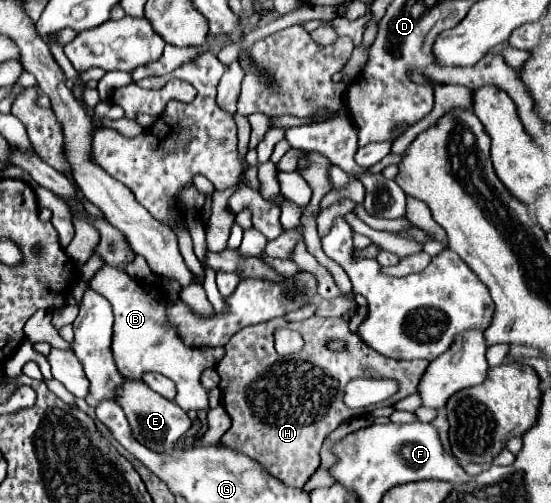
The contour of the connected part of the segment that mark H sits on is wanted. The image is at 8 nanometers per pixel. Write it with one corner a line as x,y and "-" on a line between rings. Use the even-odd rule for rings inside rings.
284,317
272,319
268,323
252,325
242,331
238,331
226,345
224,345
224,357
216,365
216,371
220,375
220,391
222,391
222,405
232,417
232,427
222,435
222,445
238,449
248,453
252,459
262,463
274,477
284,481
292,487
302,487
310,475
318,469
320,459
320,447
328,433
332,433
338,425
344,421
350,421
352,417
364,415
364,409
350,409
344,405
344,387
350,379
356,377
392,377
400,383
400,391
392,397
392,405
416,391
416,385
420,377
424,375
428,367
428,361
392,361
388,357
380,357
374,349
368,349
356,337
354,331
348,331
348,323
344,319
322,319
322,317
310,317
300,323
288,323
-
278,327
290,327
304,337
304,349
292,357
282,357
274,349
274,331
-
330,341
344,341
344,349
334,351
328,347

